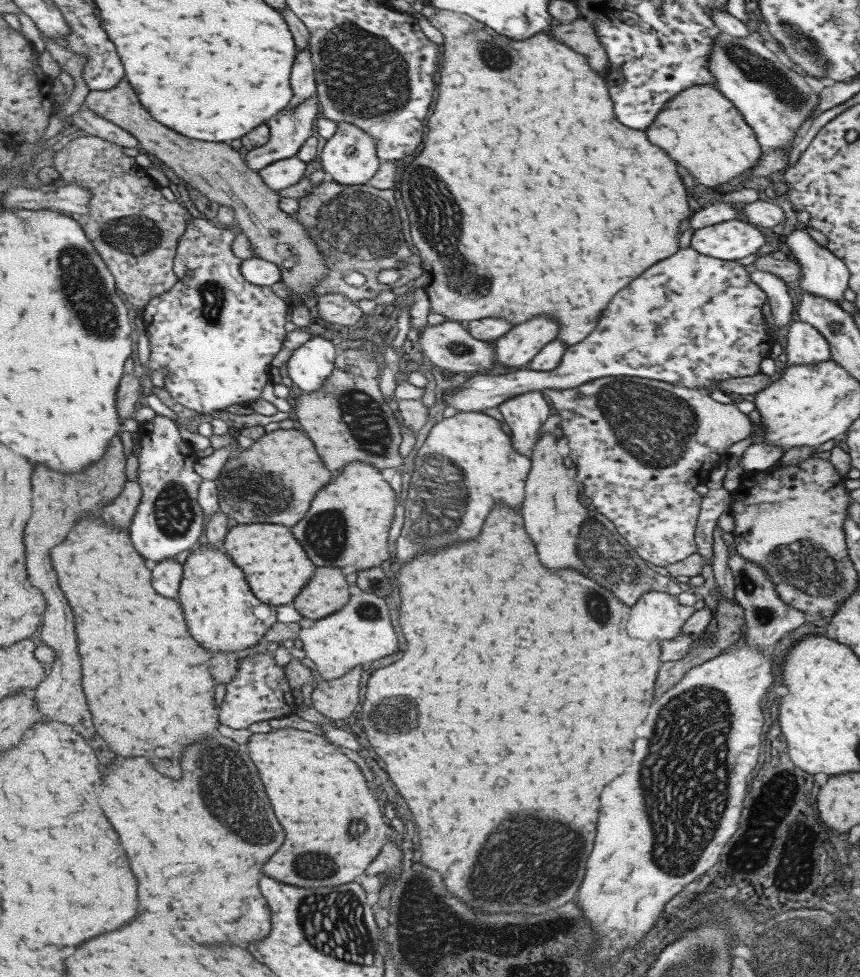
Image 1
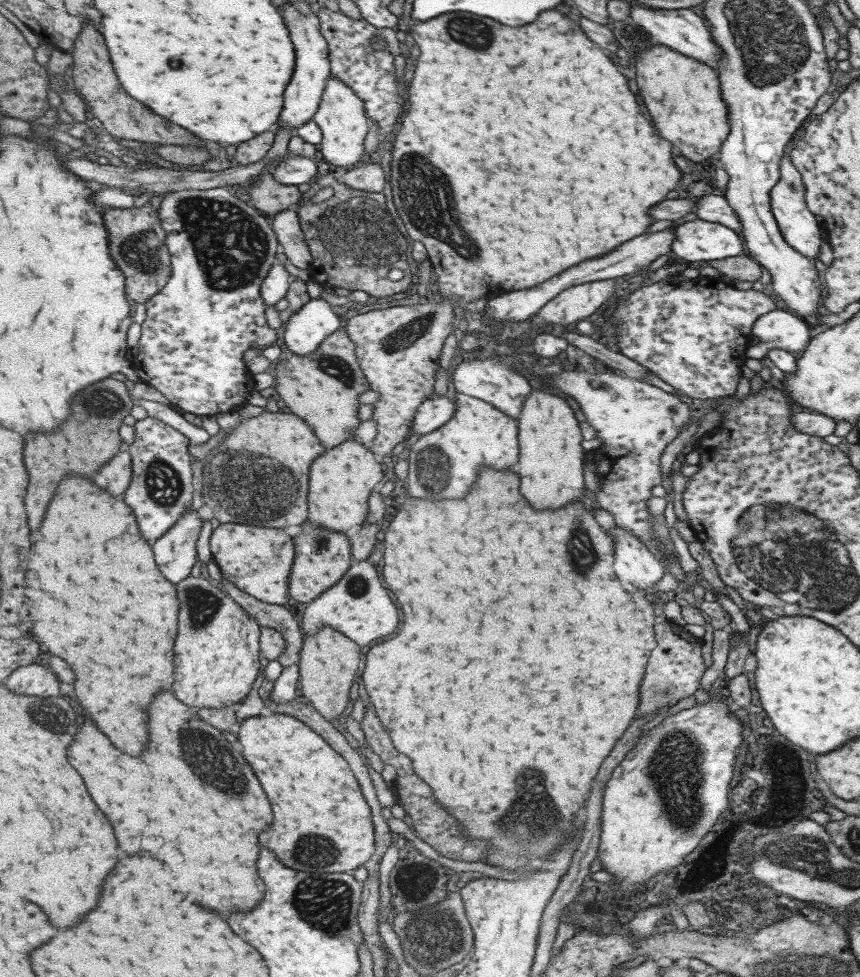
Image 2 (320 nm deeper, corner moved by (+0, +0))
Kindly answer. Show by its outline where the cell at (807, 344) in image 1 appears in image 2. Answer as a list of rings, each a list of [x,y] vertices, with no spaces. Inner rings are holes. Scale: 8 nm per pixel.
[[[782,309],[758,316],[752,324],[751,334],[757,338],[757,344],[747,347],[745,355],[747,359],[756,361],[765,359],[773,348],[797,353],[798,350],[804,350],[810,339],[804,321]]]

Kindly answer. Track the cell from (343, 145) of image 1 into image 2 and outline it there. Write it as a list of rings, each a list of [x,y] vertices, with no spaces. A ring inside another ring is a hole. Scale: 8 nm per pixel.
[[[331,76],[326,86],[326,92],[322,96],[321,107],[318,108],[318,112],[313,118],[324,134],[319,150],[327,163],[349,168],[368,158],[365,153],[365,138],[369,132],[369,119],[366,104],[355,89],[339,77]]]

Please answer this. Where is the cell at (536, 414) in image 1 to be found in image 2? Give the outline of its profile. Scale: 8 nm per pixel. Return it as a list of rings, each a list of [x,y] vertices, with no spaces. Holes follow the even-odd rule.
[[[483,351],[479,352],[477,357],[461,357],[454,361],[451,374],[453,388],[460,394],[487,401],[504,412],[511,420],[517,420],[521,405],[532,390],[531,386],[526,378],[507,364],[507,361],[499,358],[481,358],[482,353]]]

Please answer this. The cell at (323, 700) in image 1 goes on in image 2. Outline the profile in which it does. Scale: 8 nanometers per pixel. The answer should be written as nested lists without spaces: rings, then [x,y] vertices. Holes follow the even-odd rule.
[[[323,627],[322,631],[317,631],[314,635],[305,635],[298,666],[301,673],[301,694],[328,721],[339,718],[347,710],[349,692],[353,682],[357,681],[355,676],[359,672],[361,656],[361,645],[333,627]]]

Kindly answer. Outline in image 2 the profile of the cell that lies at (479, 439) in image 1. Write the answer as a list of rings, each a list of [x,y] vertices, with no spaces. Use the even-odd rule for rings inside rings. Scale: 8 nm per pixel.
[[[455,392],[454,413],[447,425],[439,428],[431,434],[422,435],[416,440],[411,454],[409,454],[409,492],[410,497],[415,498],[461,498],[471,482],[475,480],[475,474],[481,464],[495,464],[497,470],[507,470],[517,462],[518,440],[516,437],[516,420],[505,416],[494,405],[487,401],[479,400],[467,395]]]

